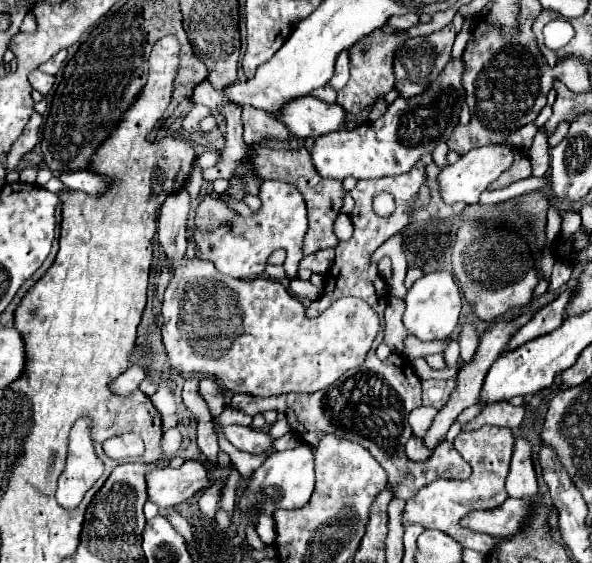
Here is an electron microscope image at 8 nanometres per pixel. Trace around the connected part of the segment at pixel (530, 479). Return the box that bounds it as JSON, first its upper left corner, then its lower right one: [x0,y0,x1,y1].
[506,435,538,499]

